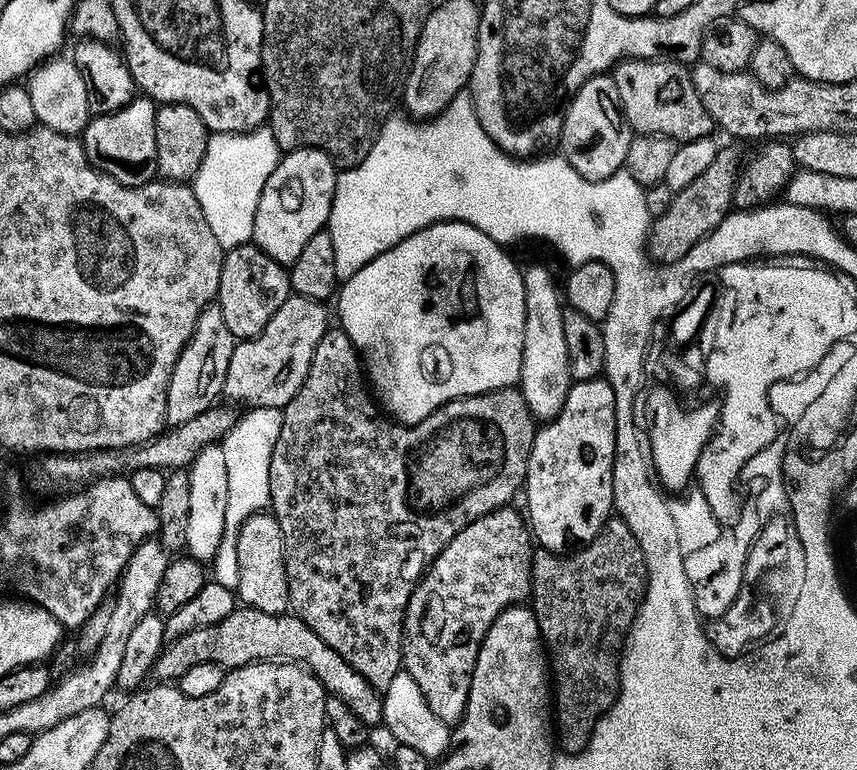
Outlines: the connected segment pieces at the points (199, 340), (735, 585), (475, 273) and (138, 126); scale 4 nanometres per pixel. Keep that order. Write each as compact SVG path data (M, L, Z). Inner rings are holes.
M220 307L204 308L194 334L170 374L170 386L166 394L166 420L169 425L190 422L190 418L198 418L202 410L211 408L221 399L226 382L226 366L230 366L230 354L234 354L234 346L237 343L237 339L226 326Z
M754 498L749 499L746 506L741 507L740 516L741 520L729 531L730 536L721 535L714 543L685 555L683 570L696 584L693 591L696 611L705 619L717 620L725 617L742 588L747 573L748 553L762 529L763 522L758 515L757 502Z
M444 220L440 224L432 224L429 228L418 230L414 234L410 234L402 242L398 242L390 250L386 250L382 254L378 254L366 266L359 268L350 279L343 281L342 287L339 289L338 295L335 297L336 312L340 315L338 320L339 327L343 328L345 334L350 338L350 342L356 348L362 357L362 367L366 373L367 383L370 385L371 391L374 393L375 399L378 401L379 407L397 424L407 424L415 426L418 422L427 420L430 414L434 414L434 410L438 410L442 405L450 400L458 400L461 396L477 396L483 392L493 392L496 388L511 388L519 381L520 371L522 370L522 356L524 354L524 331L526 330L526 294L524 293L524 274L523 271L507 256L505 249L496 241L491 240L486 234L482 234L482 230L478 230L474 226L464 224L461 220Z
M134 98L122 110L105 116L92 116L82 133L86 158L102 174L122 186L137 188L157 179L158 138L156 137L157 101Z

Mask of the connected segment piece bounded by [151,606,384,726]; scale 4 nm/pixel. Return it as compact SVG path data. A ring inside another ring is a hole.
M237 606L222 622L214 622L214 626L198 626L176 640L169 641L151 675L160 682L178 682L186 670L201 662L214 662L226 670L241 668L247 664L260 664L263 660L277 662L295 662L303 664L312 671L312 675L320 680L325 693L342 698L358 718L369 726L379 725L384 718L384 702L381 693L358 670L354 670L327 644L306 626L295 614L262 614L262 610L254 610Z

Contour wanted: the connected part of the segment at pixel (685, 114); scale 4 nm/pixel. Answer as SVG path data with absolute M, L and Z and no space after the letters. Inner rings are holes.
M621 60L610 72L628 124L646 136L665 136L677 142L702 140L713 135L712 115L698 98L685 65L672 60Z

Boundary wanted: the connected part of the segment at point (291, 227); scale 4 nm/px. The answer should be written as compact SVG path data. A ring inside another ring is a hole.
M299 148L283 153L274 174L270 174L266 186L262 186L251 243L270 254L274 262L292 265L298 254L302 254L306 242L310 242L314 234L325 231L332 213L332 200L336 196L337 175L338 166L322 150Z

